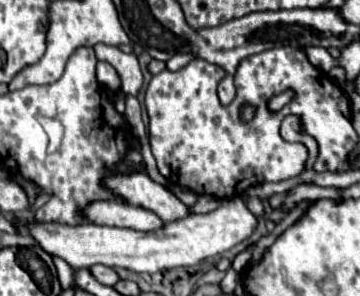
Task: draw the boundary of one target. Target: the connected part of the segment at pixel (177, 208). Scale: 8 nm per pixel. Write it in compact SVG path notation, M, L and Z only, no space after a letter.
M146 172L110 176L104 184L128 204L152 210L164 222L176 222L190 214L190 208L182 200L178 200L166 186L152 182Z

